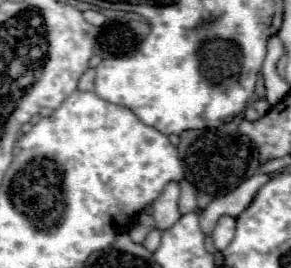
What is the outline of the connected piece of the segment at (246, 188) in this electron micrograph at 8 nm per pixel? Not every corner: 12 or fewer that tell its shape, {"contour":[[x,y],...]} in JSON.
{"contour":[[256,173],[198,213],[210,233],[220,215],[240,215],[270,175]]}

